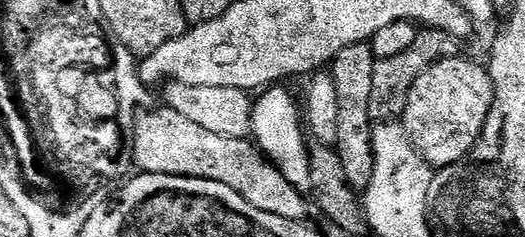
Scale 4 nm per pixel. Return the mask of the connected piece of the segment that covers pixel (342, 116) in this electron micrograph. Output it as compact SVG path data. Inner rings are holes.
M359 42L350 48L342 48L342 52L338 52L331 59L330 73L334 80L334 88L338 91L338 140L334 149L338 152L338 160L342 160L346 180L350 180L350 184L357 192L367 190L370 176L374 176L374 123L370 116L370 91L377 61L368 42Z

